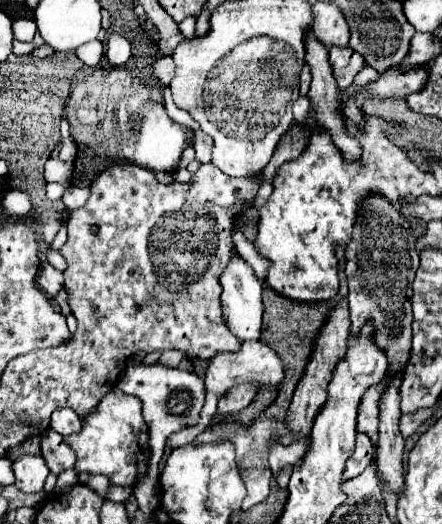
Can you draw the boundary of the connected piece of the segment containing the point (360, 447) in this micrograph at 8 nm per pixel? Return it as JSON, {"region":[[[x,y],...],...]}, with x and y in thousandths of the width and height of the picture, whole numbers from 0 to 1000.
{"region":[[[810,828],[805,832],[805,859],[783,878],[783,893],[774,901],[774,916],[792,916],[796,908],[814,908],[828,897],[828,889],[837,885],[842,874],[846,874],[846,859],[842,859],[837,836],[824,832],[824,828]]]}

